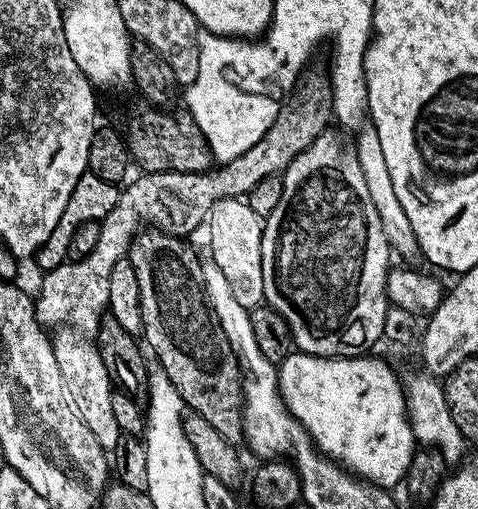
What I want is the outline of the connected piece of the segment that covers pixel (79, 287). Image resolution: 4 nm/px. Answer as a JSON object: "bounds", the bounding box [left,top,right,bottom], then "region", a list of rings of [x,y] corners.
{"bounds":[33,71,333,332],"region":[[[310,71],[300,78],[295,90],[277,113],[273,125],[269,125],[265,137],[261,137],[253,149],[245,149],[241,157],[216,166],[214,170],[143,173],[139,175],[140,179],[131,179],[120,190],[117,205],[113,205],[113,209],[109,209],[100,222],[100,237],[93,251],[83,259],[66,261],[42,276],[44,279],[39,287],[39,296],[36,294],[33,299],[36,321],[47,329],[66,325],[80,332],[94,332],[107,311],[109,277],[113,274],[113,265],[127,258],[131,240],[140,228],[154,225],[170,235],[186,236],[186,231],[193,230],[202,219],[204,222],[210,216],[217,201],[246,196],[257,181],[265,181],[265,177],[286,171],[287,166],[301,152],[307,151],[313,141],[333,123],[333,84],[324,72],[322,75],[319,71]]]}

